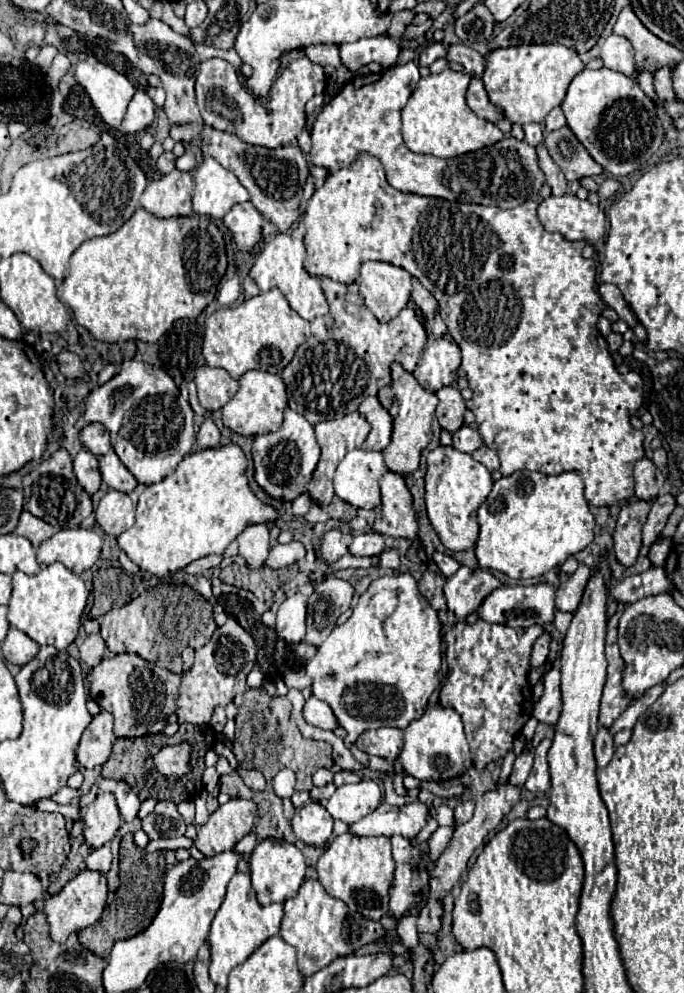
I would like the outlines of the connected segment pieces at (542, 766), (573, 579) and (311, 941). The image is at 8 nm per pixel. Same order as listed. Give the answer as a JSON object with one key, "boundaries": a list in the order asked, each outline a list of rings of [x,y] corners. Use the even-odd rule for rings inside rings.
{"boundaries":[[[[543,739],[535,749],[535,763],[525,783],[525,789],[529,789],[531,793],[545,793],[549,789],[549,767],[547,767],[549,747],[551,739]]],[[[579,565],[579,569],[565,583],[559,585],[557,599],[555,599],[555,605],[559,611],[563,611],[563,613],[575,613],[577,611],[589,575],[591,575],[591,569],[587,565]]],[[[305,881],[297,893],[297,897],[285,901],[285,915],[281,921],[281,939],[297,949],[299,971],[309,977],[319,969],[327,967],[337,957],[347,957],[355,953],[359,947],[379,941],[385,935],[381,923],[361,917],[359,913],[351,913],[349,907],[331,897],[319,881]]]]}

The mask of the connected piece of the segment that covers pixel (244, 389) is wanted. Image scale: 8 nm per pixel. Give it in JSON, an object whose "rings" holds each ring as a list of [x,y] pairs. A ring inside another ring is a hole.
{"rings":[[[247,371],[239,379],[239,391],[223,407],[223,425],[243,437],[275,433],[283,423],[285,407],[287,407],[287,393],[285,393],[285,383],[279,375],[267,371]]]}

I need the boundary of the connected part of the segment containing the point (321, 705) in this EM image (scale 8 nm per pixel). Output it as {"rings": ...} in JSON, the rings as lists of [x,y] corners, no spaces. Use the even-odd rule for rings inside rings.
{"rings":[[[311,697],[311,699],[307,699],[307,701],[305,701],[303,717],[305,717],[305,721],[307,721],[309,725],[313,725],[313,727],[331,729],[331,731],[339,729],[337,717],[333,715],[331,707],[329,707],[325,701],[317,699],[317,697]]]}

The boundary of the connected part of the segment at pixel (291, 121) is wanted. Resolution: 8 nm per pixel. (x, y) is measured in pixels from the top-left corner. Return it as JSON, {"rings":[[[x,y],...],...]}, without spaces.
{"rings":[[[307,57],[291,61],[275,79],[269,99],[261,103],[255,95],[247,91],[237,69],[223,59],[207,59],[201,63],[195,83],[197,107],[201,117],[213,129],[241,137],[249,145],[261,147],[285,147],[295,141],[299,131],[305,127],[305,103],[313,95],[322,94],[326,85],[326,75],[321,65],[311,63]]]}

